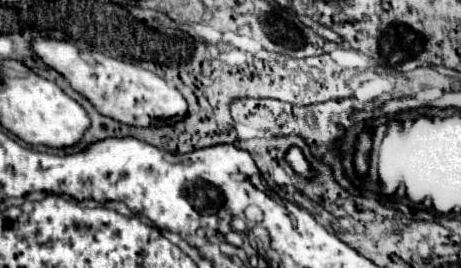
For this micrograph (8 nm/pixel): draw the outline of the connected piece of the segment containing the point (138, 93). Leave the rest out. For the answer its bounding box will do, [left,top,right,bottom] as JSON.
[31,37,187,127]

